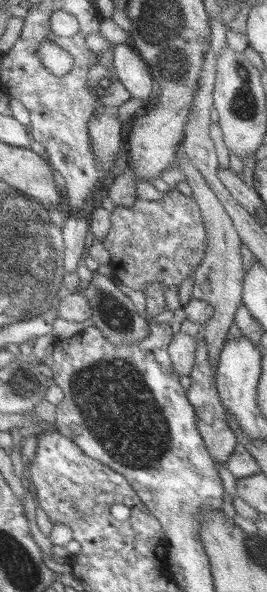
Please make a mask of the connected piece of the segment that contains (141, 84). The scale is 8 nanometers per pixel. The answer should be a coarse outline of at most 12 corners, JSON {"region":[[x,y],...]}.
{"region":[[128,44],[111,46],[116,82],[145,100],[155,87],[147,64]]}

